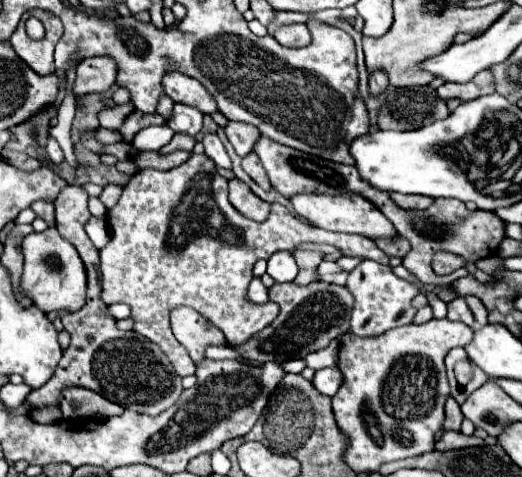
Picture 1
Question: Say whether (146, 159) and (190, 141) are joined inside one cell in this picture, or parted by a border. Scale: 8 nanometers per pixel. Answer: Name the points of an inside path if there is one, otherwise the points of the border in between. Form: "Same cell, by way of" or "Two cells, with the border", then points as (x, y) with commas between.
Two cells, with the border (158, 151), (163, 155), (171, 154), (172, 152), (178, 151), (191, 153)

